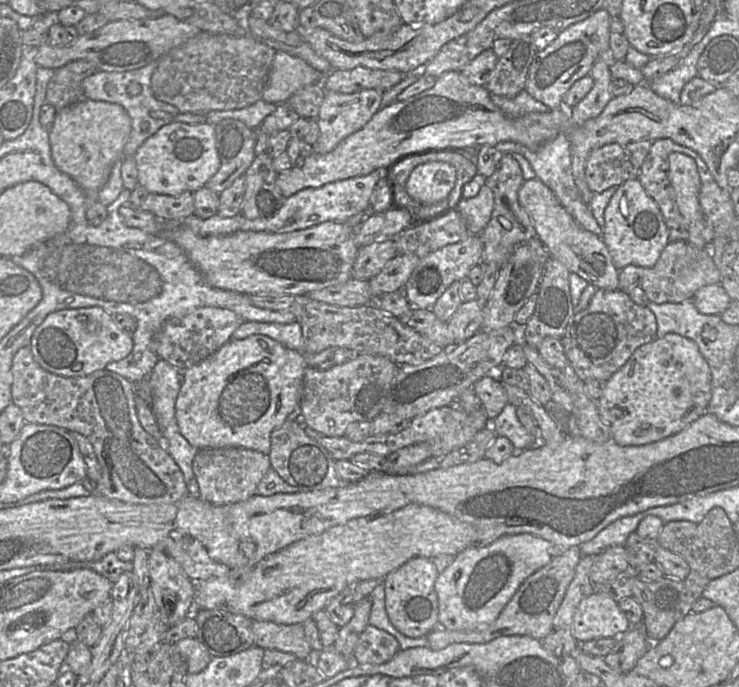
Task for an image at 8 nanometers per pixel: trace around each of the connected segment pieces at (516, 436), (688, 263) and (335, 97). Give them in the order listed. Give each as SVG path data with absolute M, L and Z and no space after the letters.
M506 404L501 413L491 420L491 427L497 436L510 440L515 451L523 451L540 443L539 437L530 434L521 424L516 414L517 407Z
M686 241L669 242L661 252L659 259L653 267L645 268L628 265L619 271L619 289L625 292L634 286L640 286L648 301L663 303L680 303L692 300L695 292L705 285L720 284L721 274L711 257L709 247L697 249Z
M363 89L353 93L326 91L318 117L319 136L312 146L319 154L331 152L344 138L361 129L382 106L383 92L376 89Z

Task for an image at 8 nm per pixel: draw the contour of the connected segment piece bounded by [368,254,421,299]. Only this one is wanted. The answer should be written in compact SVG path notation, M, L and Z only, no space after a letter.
M397 254L392 258L379 274L368 280L374 298L402 290L420 259L414 254Z

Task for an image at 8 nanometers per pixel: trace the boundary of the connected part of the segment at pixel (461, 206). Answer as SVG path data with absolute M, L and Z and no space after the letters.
M484 184L472 198L462 198L455 210L463 217L471 234L479 235L490 221L494 208L493 191Z

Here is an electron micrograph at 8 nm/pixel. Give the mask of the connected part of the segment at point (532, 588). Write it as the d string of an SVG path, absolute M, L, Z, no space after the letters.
M573 546L530 575L504 607L498 618L488 626L474 630L447 630L437 627L426 635L428 647L439 651L453 643L488 643L503 636L525 635L542 641L551 631L554 617L582 558L580 547Z

